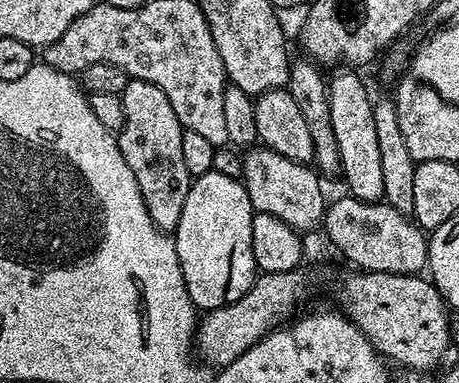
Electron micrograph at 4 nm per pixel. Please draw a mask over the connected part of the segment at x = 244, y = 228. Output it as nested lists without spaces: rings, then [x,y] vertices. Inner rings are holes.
[[[208,170],[205,174],[196,175],[189,183],[187,200],[183,200],[183,216],[175,231],[179,268],[183,268],[183,280],[198,311],[208,312],[231,304],[251,288],[253,279],[259,271],[251,248],[251,224],[254,208],[247,196],[247,188],[240,178],[223,176],[223,172]]]

